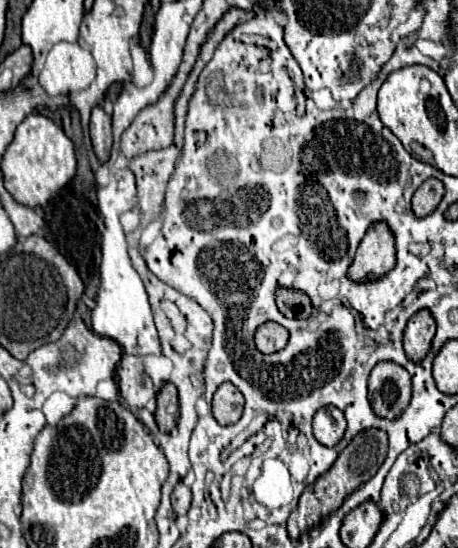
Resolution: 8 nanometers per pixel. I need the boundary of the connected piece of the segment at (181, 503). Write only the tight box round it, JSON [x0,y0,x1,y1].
[172,482,192,514]

